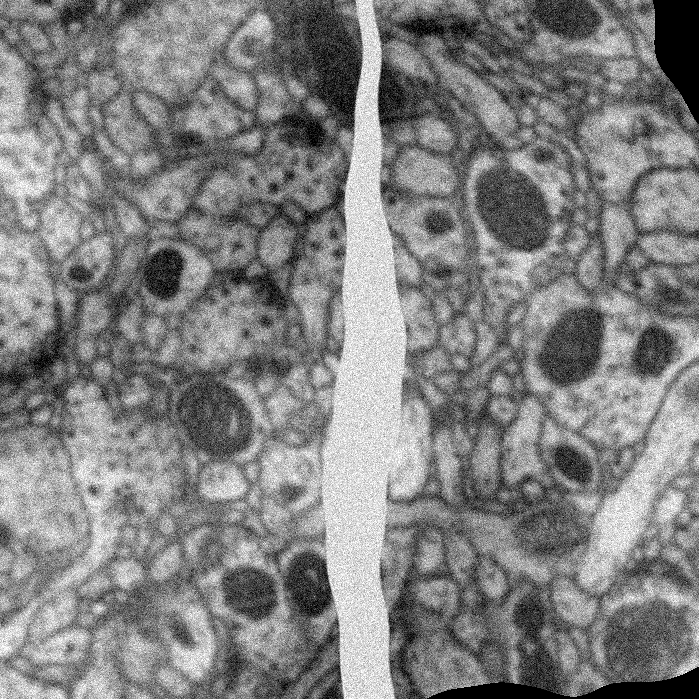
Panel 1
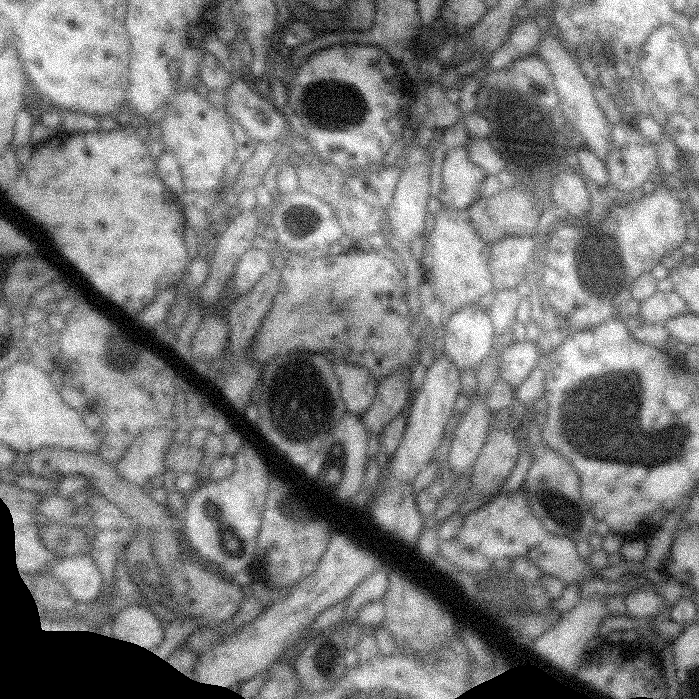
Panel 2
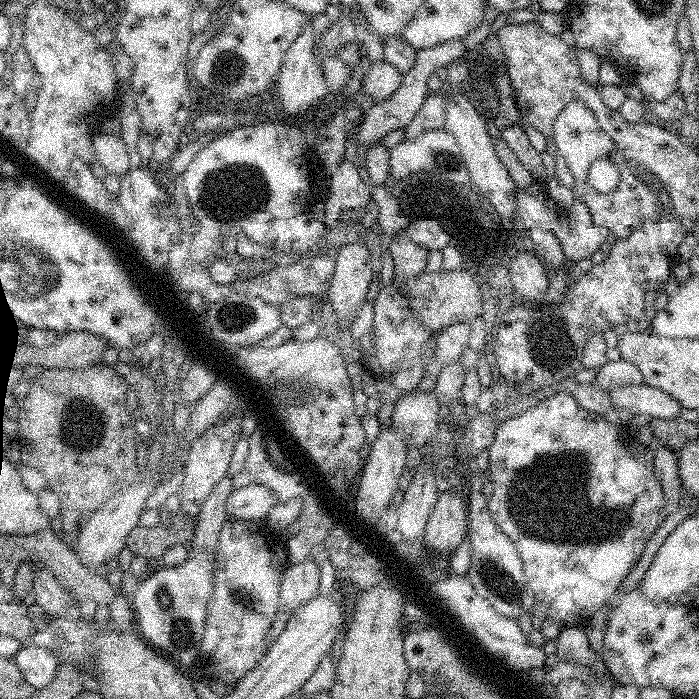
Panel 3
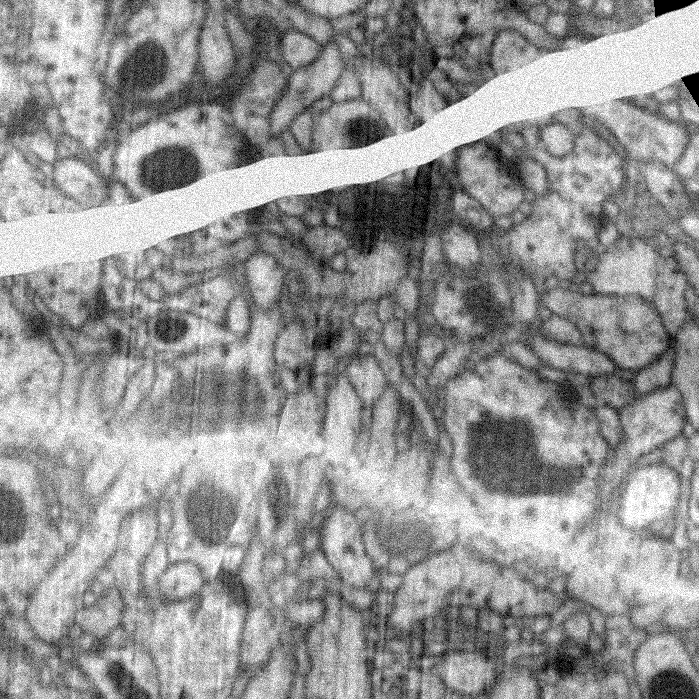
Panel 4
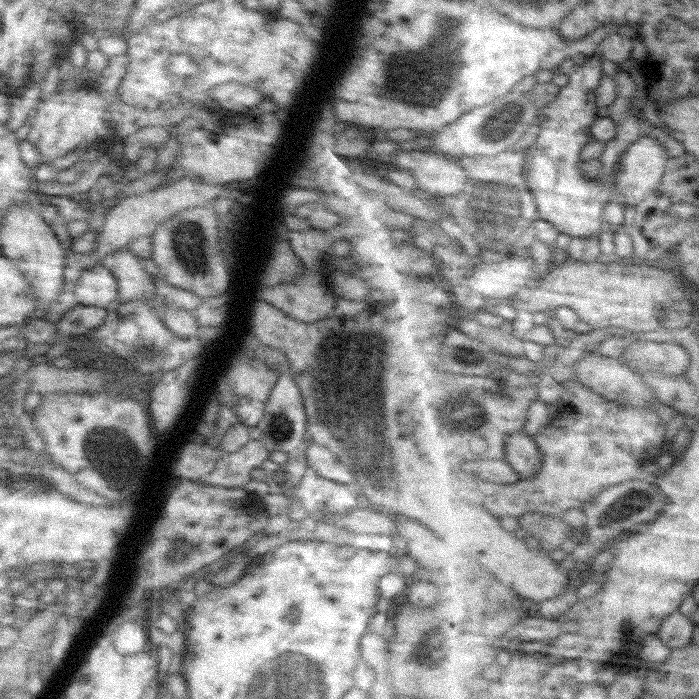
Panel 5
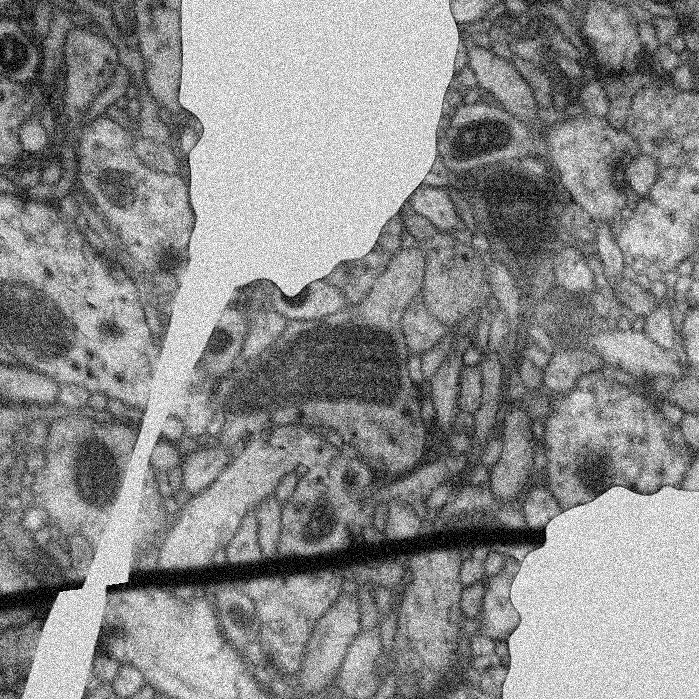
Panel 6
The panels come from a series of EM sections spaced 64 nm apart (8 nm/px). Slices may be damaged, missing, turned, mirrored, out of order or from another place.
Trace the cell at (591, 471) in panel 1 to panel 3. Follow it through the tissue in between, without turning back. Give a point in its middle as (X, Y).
(494, 567)

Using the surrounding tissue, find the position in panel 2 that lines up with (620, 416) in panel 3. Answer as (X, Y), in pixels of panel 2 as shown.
(666, 344)

